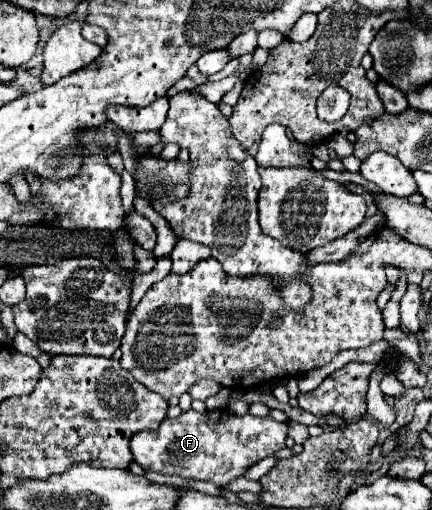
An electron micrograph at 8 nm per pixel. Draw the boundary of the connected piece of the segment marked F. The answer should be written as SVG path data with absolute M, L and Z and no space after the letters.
M188 410L178 418L166 418L160 422L158 430L138 432L132 436L130 450L134 460L144 470L154 470L168 476L212 480L214 484L226 486L232 478L242 476L248 466L286 448L286 432L288 426L276 422L270 416L234 416L228 410L208 410L198 414Z

